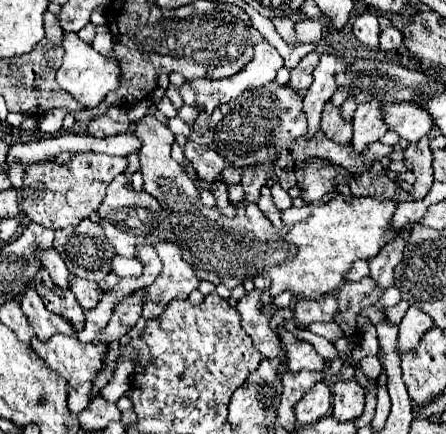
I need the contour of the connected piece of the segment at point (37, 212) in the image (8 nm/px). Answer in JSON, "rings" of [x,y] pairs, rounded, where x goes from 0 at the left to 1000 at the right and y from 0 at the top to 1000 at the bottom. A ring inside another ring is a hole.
{"rings":[[[186,350],[168,355],[155,373],[92,373],[65,378],[47,429],[47,484],[70,507],[101,525],[128,530],[146,521],[173,521],[186,502],[200,502],[226,470],[249,415],[285,382],[285,364]]]}

